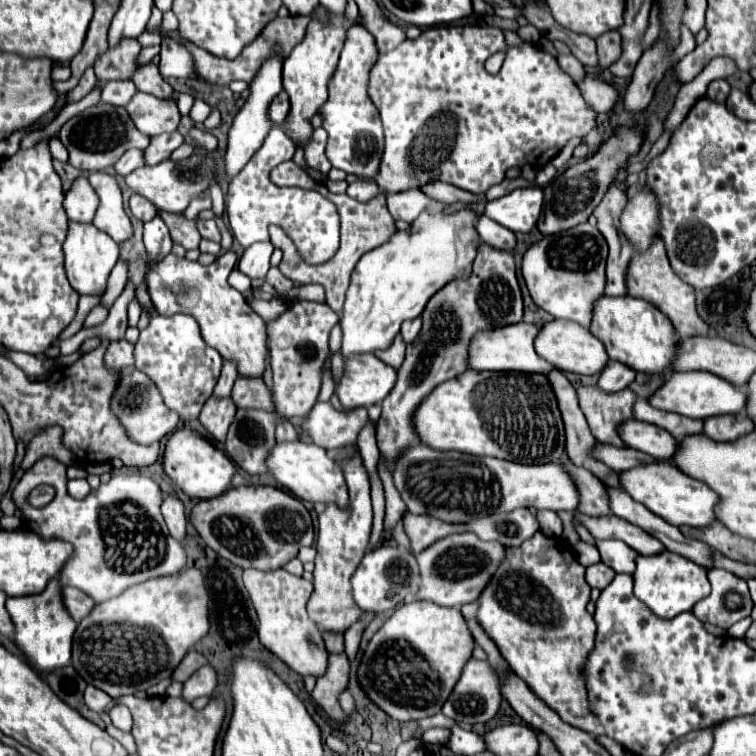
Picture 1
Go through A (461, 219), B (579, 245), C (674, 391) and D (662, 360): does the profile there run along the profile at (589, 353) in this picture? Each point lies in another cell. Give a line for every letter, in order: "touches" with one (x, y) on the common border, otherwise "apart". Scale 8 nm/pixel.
A: apart
B: touches (572, 321)
C: apart
D: touches (601, 341)

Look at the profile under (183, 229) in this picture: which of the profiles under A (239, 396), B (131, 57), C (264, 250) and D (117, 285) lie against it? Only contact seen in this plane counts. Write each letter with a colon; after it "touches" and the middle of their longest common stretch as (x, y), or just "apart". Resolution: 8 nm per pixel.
A: apart
B: apart
C: apart
D: apart

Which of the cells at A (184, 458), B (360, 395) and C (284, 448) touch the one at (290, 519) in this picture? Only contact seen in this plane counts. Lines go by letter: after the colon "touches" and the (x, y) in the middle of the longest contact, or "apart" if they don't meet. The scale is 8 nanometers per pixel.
A: touches (215, 497)
B: apart
C: touches (290, 493)

